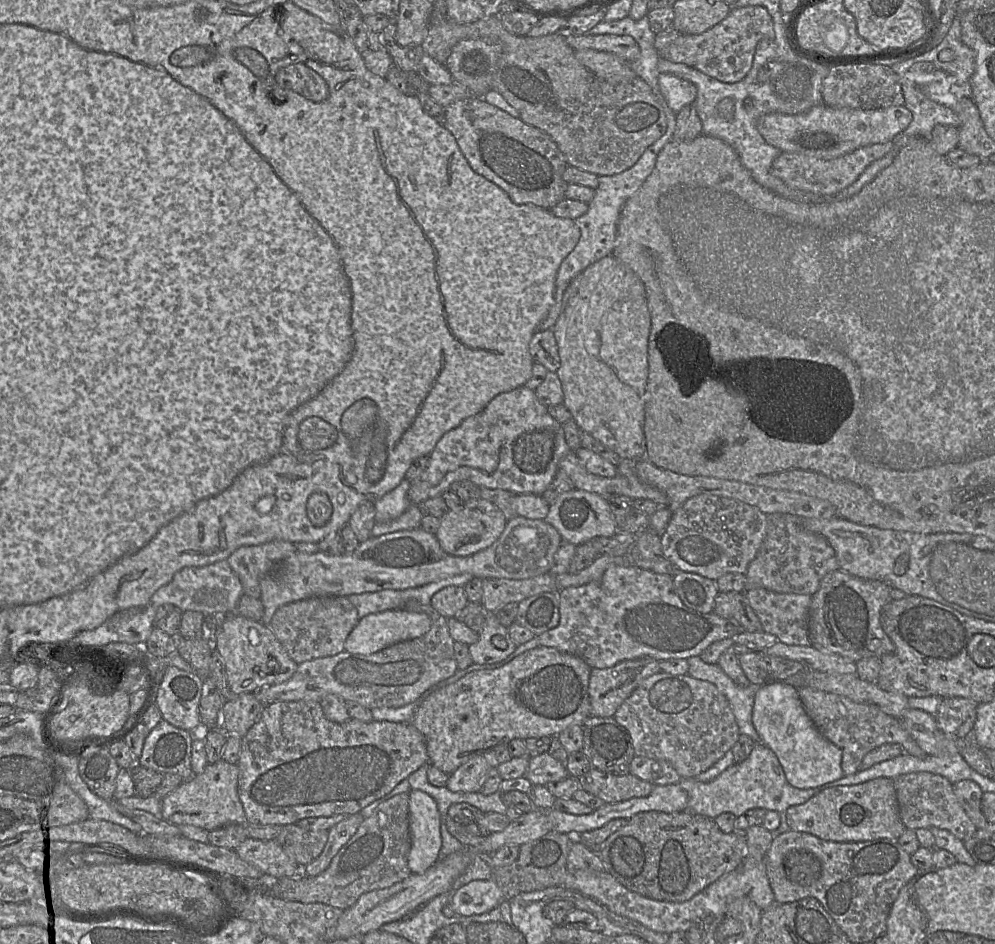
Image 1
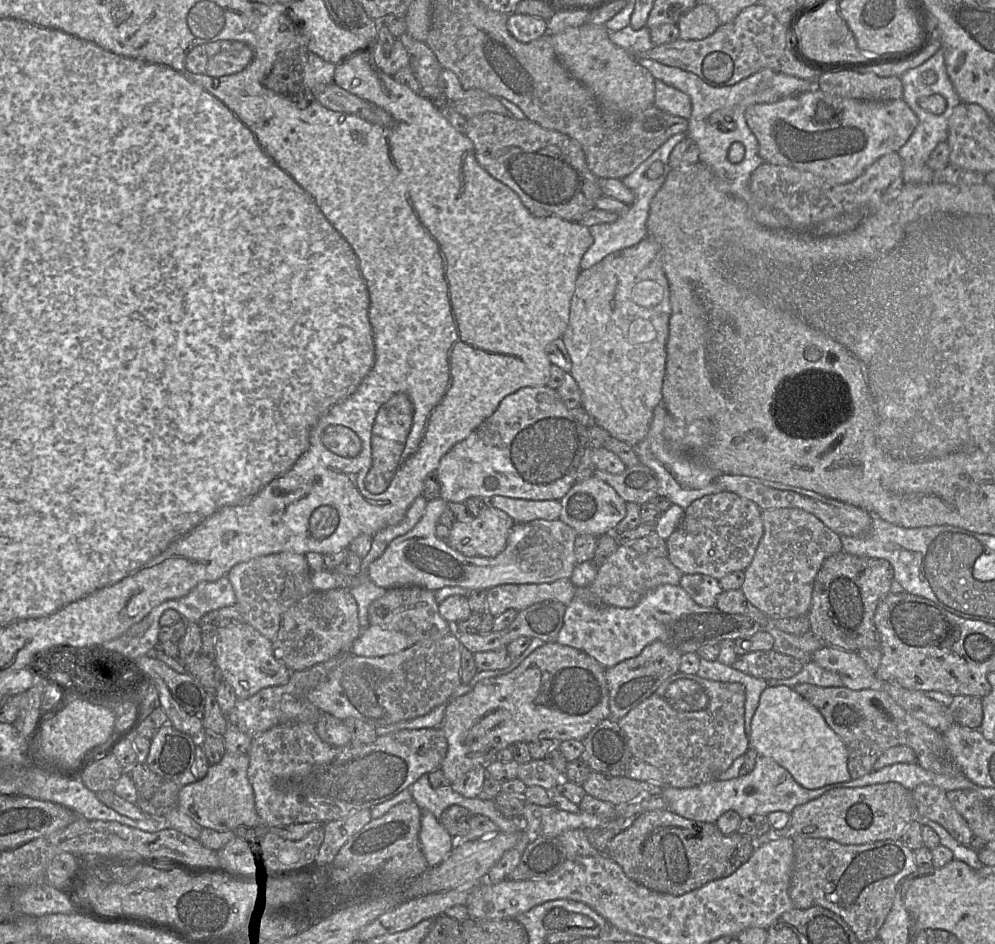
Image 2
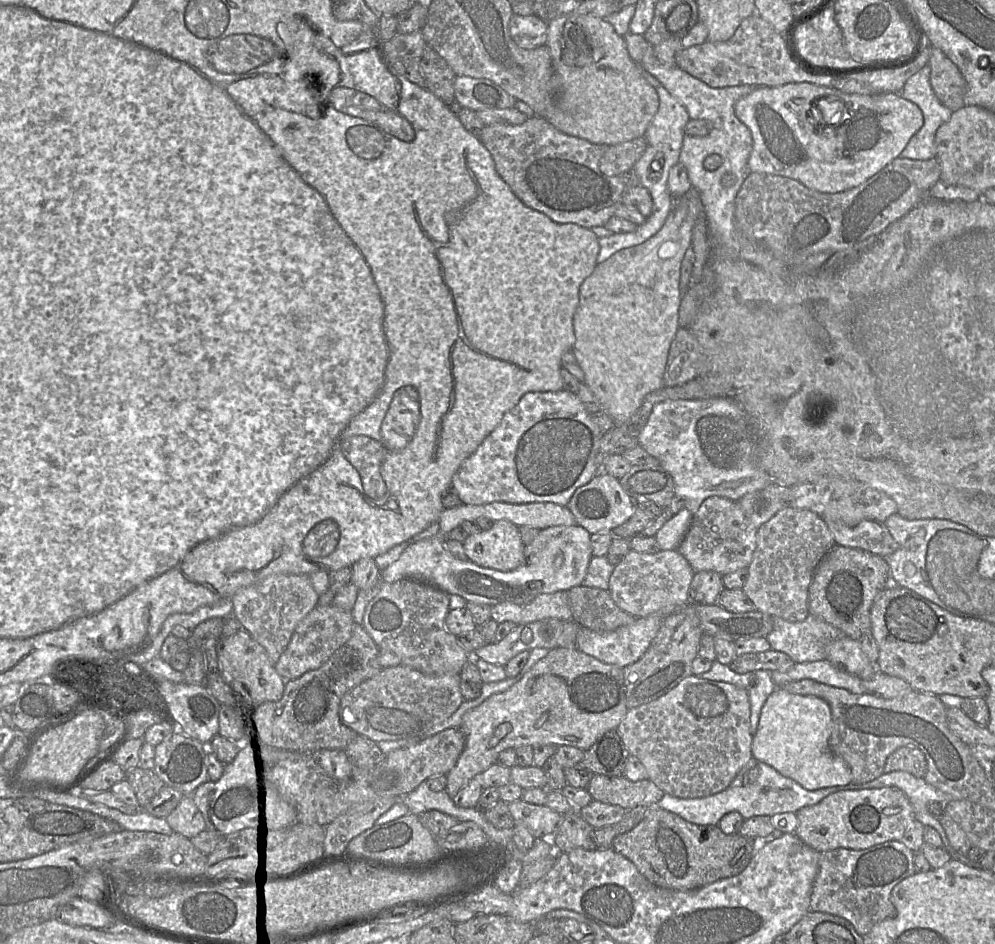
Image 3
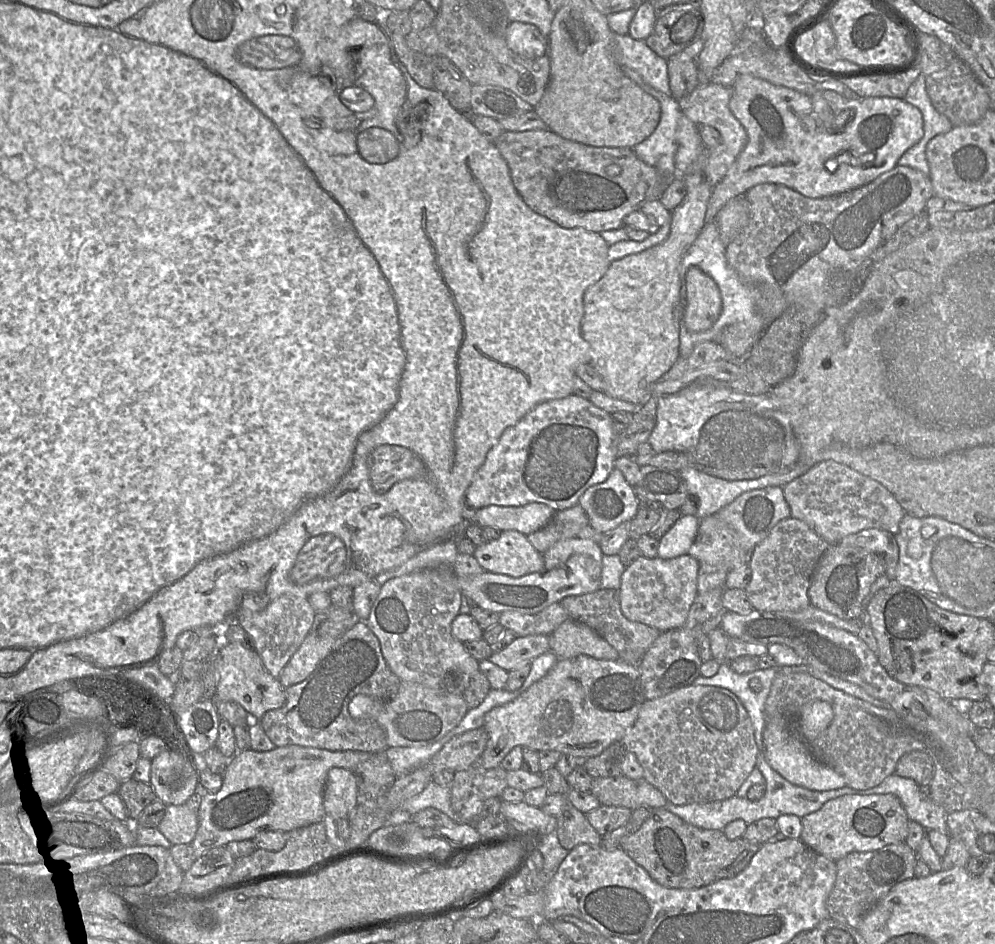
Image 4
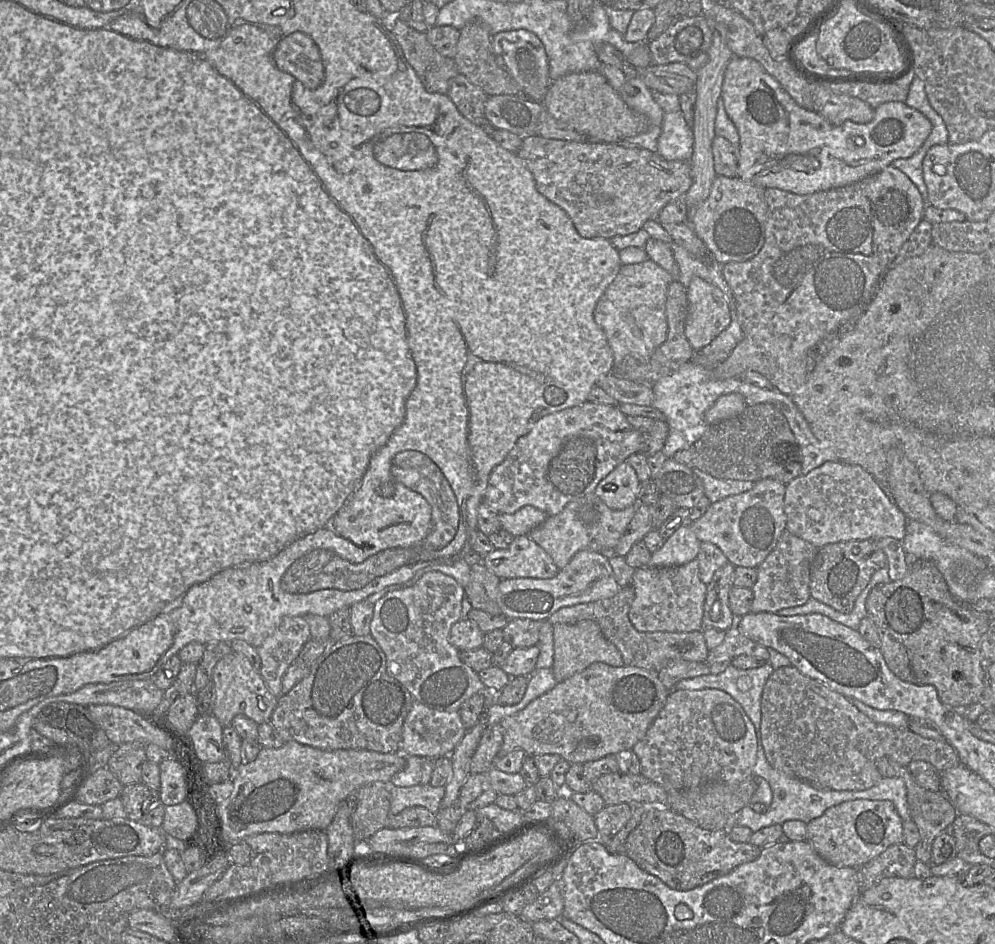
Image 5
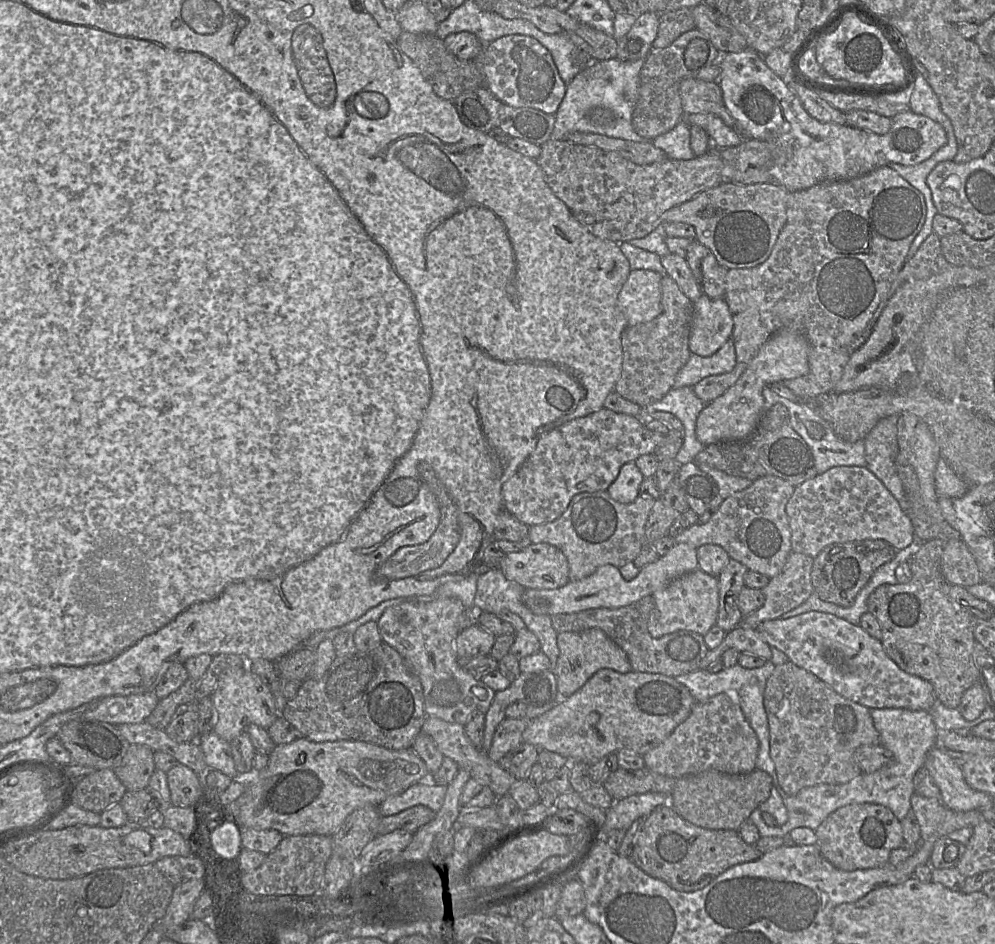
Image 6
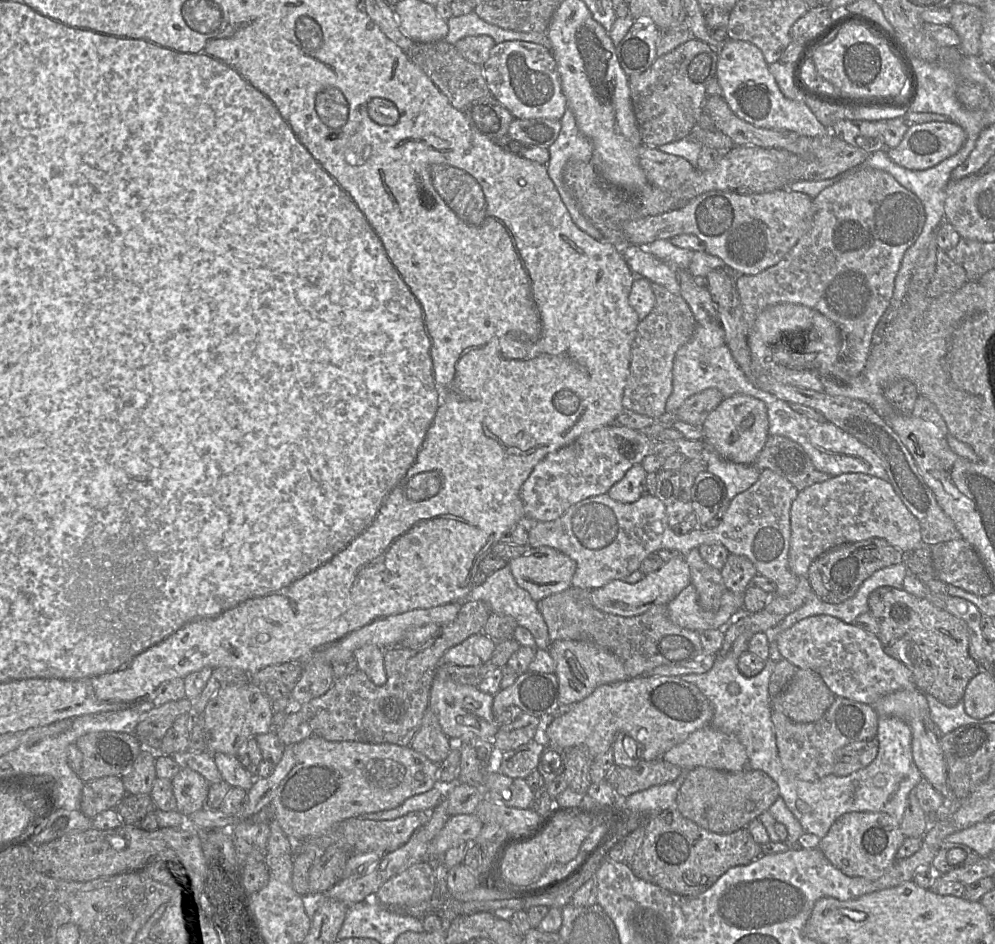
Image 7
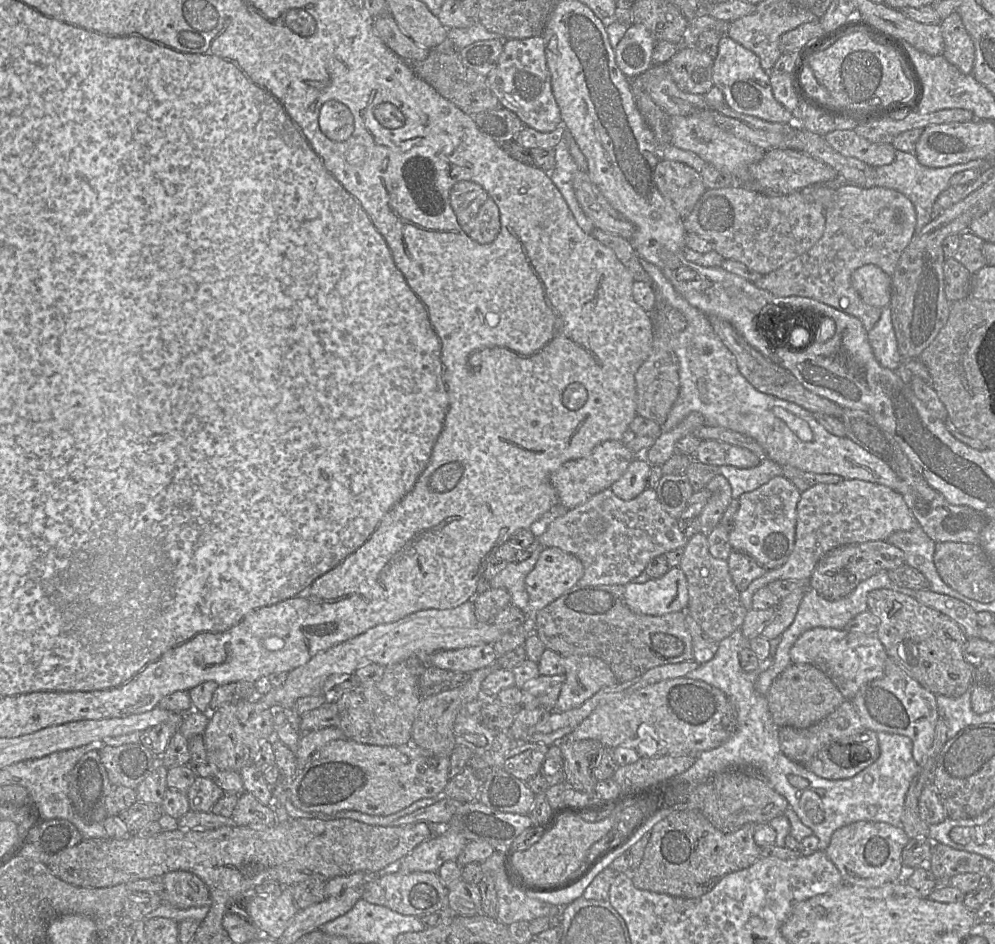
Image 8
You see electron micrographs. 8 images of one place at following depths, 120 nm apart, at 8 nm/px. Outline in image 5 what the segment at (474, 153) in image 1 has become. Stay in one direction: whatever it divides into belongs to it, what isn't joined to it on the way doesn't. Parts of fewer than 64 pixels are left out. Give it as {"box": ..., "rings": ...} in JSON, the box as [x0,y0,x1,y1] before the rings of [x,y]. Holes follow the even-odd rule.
{"box":[516,134,692,239],"rings":[[[534,134],[523,138],[516,154],[533,174],[538,192],[562,208],[584,238],[611,239],[637,232],[648,220],[657,219],[665,205],[684,196],[692,184],[689,162],[668,161],[658,153],[627,142],[579,142]]]}

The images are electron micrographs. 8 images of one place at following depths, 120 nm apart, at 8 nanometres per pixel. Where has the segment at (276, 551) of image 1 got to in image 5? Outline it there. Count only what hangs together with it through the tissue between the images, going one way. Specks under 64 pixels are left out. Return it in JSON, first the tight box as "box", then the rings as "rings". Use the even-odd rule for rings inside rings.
{"box":[256,616,310,698],"rings":[[[288,616],[256,647],[261,659],[260,674],[277,698],[283,694],[283,675],[296,661],[310,637],[310,627],[305,616]]]}

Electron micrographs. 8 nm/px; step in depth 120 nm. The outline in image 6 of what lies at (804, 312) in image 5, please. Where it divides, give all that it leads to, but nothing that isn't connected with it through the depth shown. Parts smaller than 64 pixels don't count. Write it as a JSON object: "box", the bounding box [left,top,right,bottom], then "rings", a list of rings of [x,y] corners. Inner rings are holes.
{"box":[693,166,926,404],"rings":[[[882,166],[853,179],[823,182],[808,189],[789,192],[786,215],[786,223],[779,233],[770,256],[765,262],[752,268],[728,269],[726,274],[725,301],[728,304],[733,317],[733,332],[731,338],[734,342],[736,351],[736,365],[732,371],[724,374],[707,376],[693,387],[697,397],[706,404],[711,403],[732,387],[745,372],[761,346],[772,335],[781,330],[799,332],[806,337],[809,343],[809,372],[804,376],[783,381],[784,385],[801,400],[813,400],[818,395],[832,390],[841,379],[844,368],[851,355],[865,343],[872,333],[872,325],[874,322],[871,322],[871,319],[907,260],[908,250],[924,224],[926,205],[924,197],[919,190],[913,187],[889,166]]]}

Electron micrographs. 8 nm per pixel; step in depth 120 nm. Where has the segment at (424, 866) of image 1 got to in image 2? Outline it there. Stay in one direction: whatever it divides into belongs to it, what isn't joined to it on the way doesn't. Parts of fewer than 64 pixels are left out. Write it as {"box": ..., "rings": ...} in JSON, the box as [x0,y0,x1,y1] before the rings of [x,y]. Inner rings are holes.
{"box":[419,811,453,868],"rings":[[[422,811],[419,843],[429,868],[440,864],[453,849],[453,838],[427,811]]]}

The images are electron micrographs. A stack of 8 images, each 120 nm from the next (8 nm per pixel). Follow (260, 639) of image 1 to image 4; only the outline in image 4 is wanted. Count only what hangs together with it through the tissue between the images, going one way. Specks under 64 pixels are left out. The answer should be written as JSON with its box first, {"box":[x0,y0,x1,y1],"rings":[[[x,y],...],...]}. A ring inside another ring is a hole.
{"box":[216,635,286,720],"rings":[[[248,635],[245,641],[223,641],[216,651],[216,669],[216,699],[239,703],[251,719],[260,720],[267,711],[280,708],[286,701],[286,689],[266,669]]]}

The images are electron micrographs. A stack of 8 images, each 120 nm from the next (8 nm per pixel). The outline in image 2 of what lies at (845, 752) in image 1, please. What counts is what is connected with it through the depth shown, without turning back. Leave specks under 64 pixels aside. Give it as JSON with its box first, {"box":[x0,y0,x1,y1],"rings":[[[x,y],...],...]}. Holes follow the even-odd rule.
{"box":[793,683,963,779],"rings":[[[807,683],[798,684],[793,689],[822,714],[827,725],[845,745],[848,752],[848,772],[852,779],[860,778],[874,771],[873,767],[877,759],[887,749],[897,745],[908,746],[913,749],[917,757],[917,763],[930,772],[951,777],[963,774],[948,748],[943,734],[914,718],[885,692],[877,689],[852,690],[843,686],[819,687]]]}

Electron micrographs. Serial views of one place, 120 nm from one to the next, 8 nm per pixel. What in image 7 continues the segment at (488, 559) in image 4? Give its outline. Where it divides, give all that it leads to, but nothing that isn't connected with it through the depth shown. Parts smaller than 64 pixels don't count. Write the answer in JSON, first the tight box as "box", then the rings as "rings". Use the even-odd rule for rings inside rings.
{"box":[508,546,577,602],"rings":[[[549,546],[532,548],[527,554],[508,560],[508,565],[517,584],[537,602],[569,589],[577,567],[568,555]]]}

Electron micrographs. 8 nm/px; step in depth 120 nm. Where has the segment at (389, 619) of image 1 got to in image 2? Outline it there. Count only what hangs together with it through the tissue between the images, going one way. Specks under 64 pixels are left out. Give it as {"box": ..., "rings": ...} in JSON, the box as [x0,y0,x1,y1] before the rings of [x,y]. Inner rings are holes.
{"box":[350,625,413,657],"rings":[[[377,625],[363,627],[350,646],[350,653],[362,657],[383,657],[396,654],[413,645],[412,639],[398,631],[386,630]]]}

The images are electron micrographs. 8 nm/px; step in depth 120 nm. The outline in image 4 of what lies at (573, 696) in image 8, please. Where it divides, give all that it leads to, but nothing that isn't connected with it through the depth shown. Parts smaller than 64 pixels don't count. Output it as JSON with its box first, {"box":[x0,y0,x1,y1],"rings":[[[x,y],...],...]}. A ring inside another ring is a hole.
{"box":[550,619,619,660],"rings":[[[567,619],[550,635],[550,650],[558,660],[579,655],[596,659],[619,660],[617,650],[587,624]]]}

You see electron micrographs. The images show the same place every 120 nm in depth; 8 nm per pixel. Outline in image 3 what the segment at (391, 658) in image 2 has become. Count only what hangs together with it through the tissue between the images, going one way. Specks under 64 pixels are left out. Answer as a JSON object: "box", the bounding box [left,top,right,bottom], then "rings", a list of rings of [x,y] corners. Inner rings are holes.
{"box":[341,665,463,741],"rings":[[[405,665],[382,668],[341,698],[341,721],[358,734],[376,741],[417,739],[431,736],[431,730],[449,718],[463,703],[460,675],[430,676]]]}

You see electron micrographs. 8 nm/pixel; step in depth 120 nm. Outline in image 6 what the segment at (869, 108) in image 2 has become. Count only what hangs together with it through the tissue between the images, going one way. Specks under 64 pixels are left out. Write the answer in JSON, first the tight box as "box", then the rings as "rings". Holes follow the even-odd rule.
{"box":[718,48,947,192],"rings":[[[750,48],[722,53],[719,68],[718,85],[727,110],[748,139],[764,141],[771,146],[774,163],[770,174],[775,184],[789,192],[823,182],[853,179],[890,162],[916,165],[947,142],[946,132],[939,123],[911,110],[891,118],[891,128],[883,135],[847,124],[820,122],[808,114],[790,85]]]}

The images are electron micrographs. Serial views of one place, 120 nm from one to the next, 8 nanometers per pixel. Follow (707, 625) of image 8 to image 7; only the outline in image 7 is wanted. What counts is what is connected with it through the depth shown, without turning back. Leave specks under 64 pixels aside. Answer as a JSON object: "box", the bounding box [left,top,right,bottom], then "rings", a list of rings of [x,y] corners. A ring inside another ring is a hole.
{"box":[684,548,727,611],"rings":[[[698,548],[684,556],[690,569],[690,581],[696,589],[698,603],[705,611],[716,611],[722,595],[727,591],[721,571],[707,564]]]}

